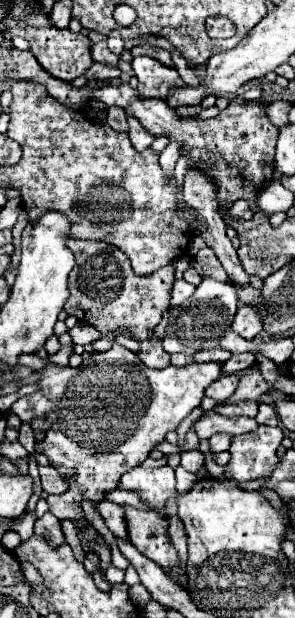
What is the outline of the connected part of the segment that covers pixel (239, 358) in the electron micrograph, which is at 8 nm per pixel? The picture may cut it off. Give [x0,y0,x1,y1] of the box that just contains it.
[222,354,256,374]

